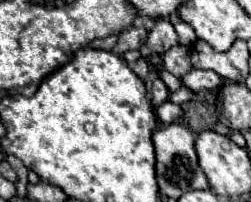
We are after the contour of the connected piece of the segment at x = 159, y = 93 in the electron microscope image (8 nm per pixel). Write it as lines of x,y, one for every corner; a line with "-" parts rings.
158,78
158,80
154,80
154,86
152,86
152,104
154,106
160,106
160,104
164,104
166,100
168,100
168,88
166,88
166,84

